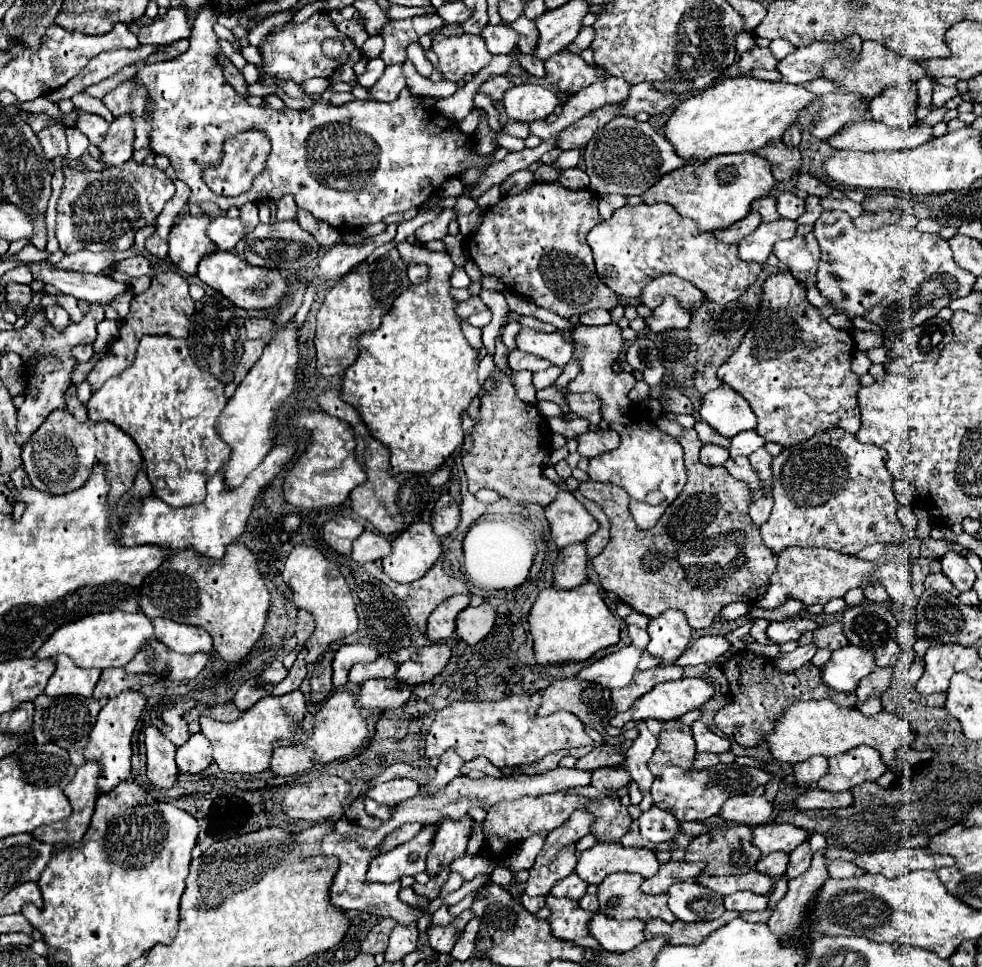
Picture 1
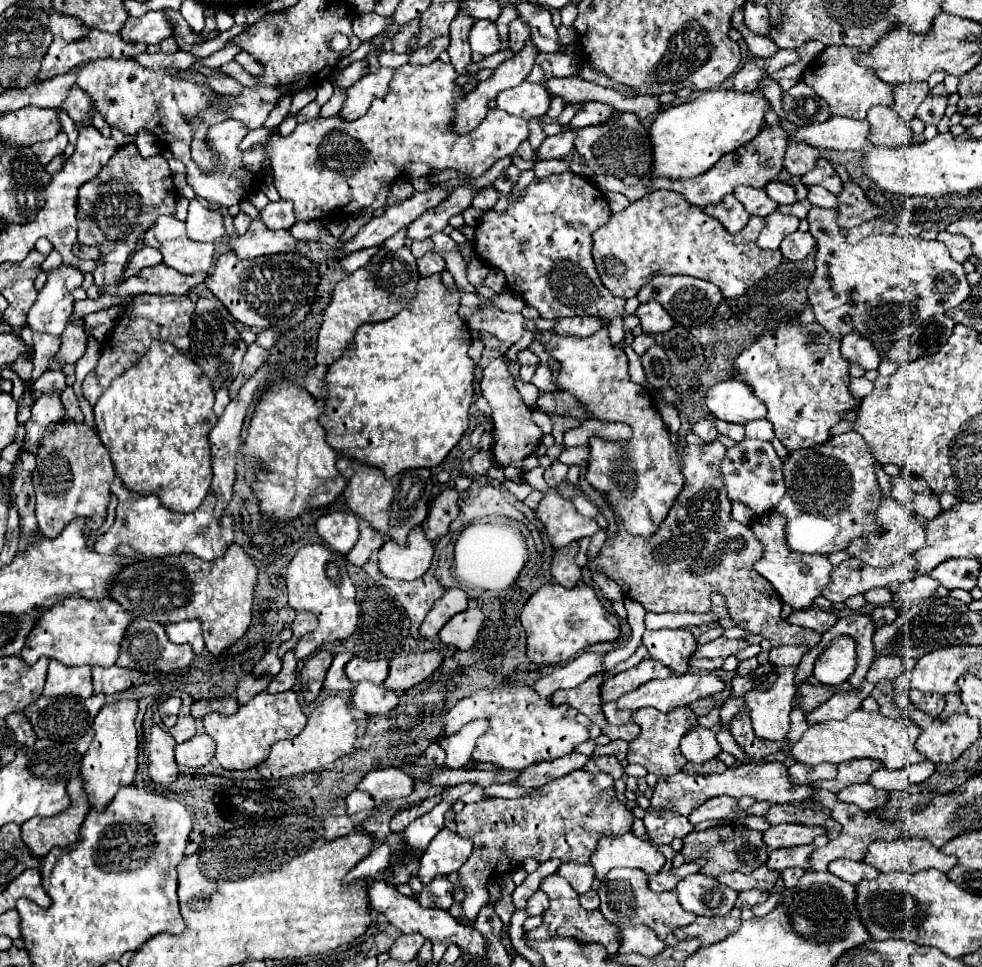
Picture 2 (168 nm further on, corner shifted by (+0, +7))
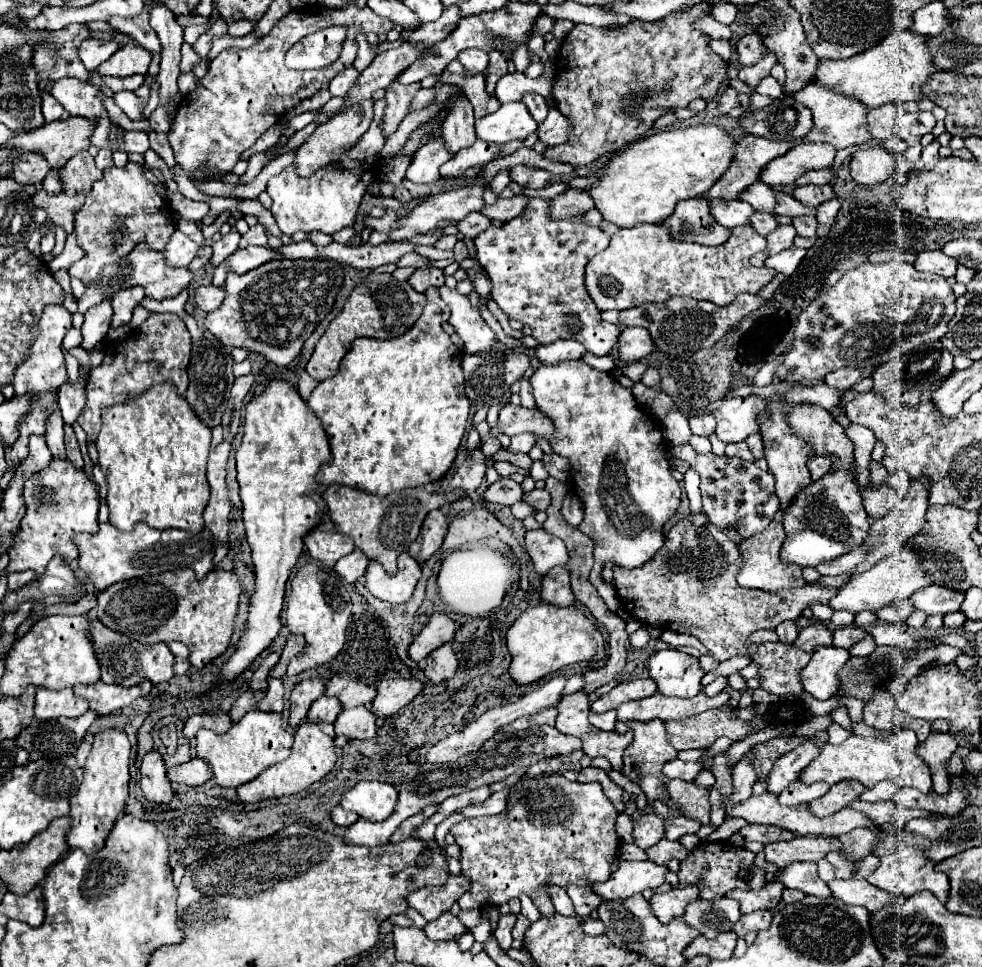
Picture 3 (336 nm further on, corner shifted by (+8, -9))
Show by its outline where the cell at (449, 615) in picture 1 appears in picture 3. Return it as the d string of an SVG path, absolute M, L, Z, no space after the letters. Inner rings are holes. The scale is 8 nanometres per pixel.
M444 612L432 614L430 622L424 626L424 630L410 644L410 648L408 648L410 658L414 662L424 660L432 650L450 642L454 638L454 632L456 632L456 622L448 614L444 614Z

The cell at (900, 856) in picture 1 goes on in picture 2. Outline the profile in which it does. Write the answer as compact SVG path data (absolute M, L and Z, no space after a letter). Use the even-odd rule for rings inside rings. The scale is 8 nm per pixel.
M900 836L890 842L884 840L872 842L868 846L864 862L868 862L880 872L916 874L926 868L936 868L946 874L956 864L956 856L942 854L928 840L914 836Z

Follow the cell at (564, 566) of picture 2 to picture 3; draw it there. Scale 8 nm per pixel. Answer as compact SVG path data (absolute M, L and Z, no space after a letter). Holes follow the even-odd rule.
M564 566L552 568L542 578L542 600L550 602L554 606L572 606L574 604L574 592L570 588L568 570Z

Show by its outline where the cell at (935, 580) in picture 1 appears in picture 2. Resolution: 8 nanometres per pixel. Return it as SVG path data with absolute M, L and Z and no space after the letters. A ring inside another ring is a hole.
M924 574L924 576L918 576L918 578L902 584L900 590L896 592L896 600L904 602L904 604L912 604L912 602L916 602L916 600L922 600L922 598L932 596L938 586L940 586L940 584L938 584L932 576Z

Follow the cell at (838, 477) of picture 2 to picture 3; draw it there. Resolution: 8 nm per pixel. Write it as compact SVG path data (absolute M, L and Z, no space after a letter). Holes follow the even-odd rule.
M832 468L820 480L810 482L794 496L780 520L786 530L786 540L780 548L780 560L784 564L798 564L802 568L818 566L848 552L852 544L860 544L860 540L868 536L868 514L862 506L862 496L852 476L854 474L846 472L844 468Z

